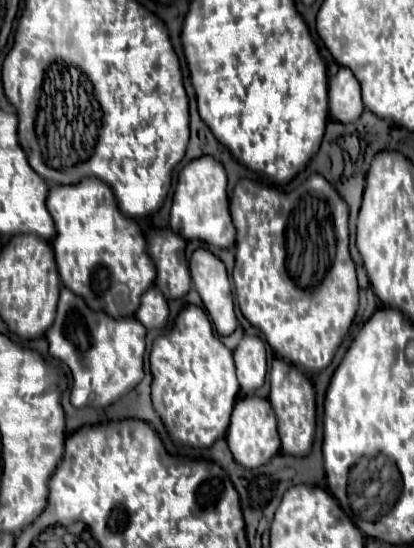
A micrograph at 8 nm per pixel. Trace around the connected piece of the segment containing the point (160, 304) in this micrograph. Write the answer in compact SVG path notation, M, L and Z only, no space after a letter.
M149 288L143 298L141 306L135 314L135 318L145 326L145 328L165 328L167 318L169 318L169 306L165 296L159 292L159 288Z

